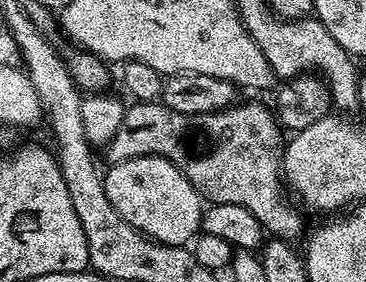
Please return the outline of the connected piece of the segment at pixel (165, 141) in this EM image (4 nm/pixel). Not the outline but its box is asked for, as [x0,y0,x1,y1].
[104,101,301,239]

